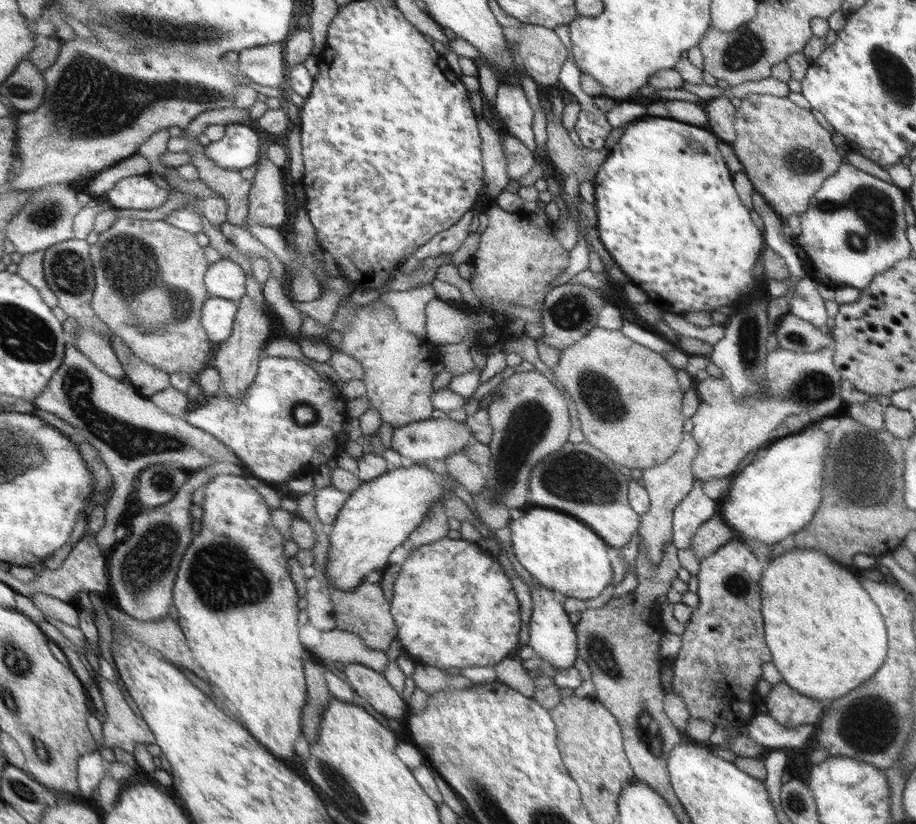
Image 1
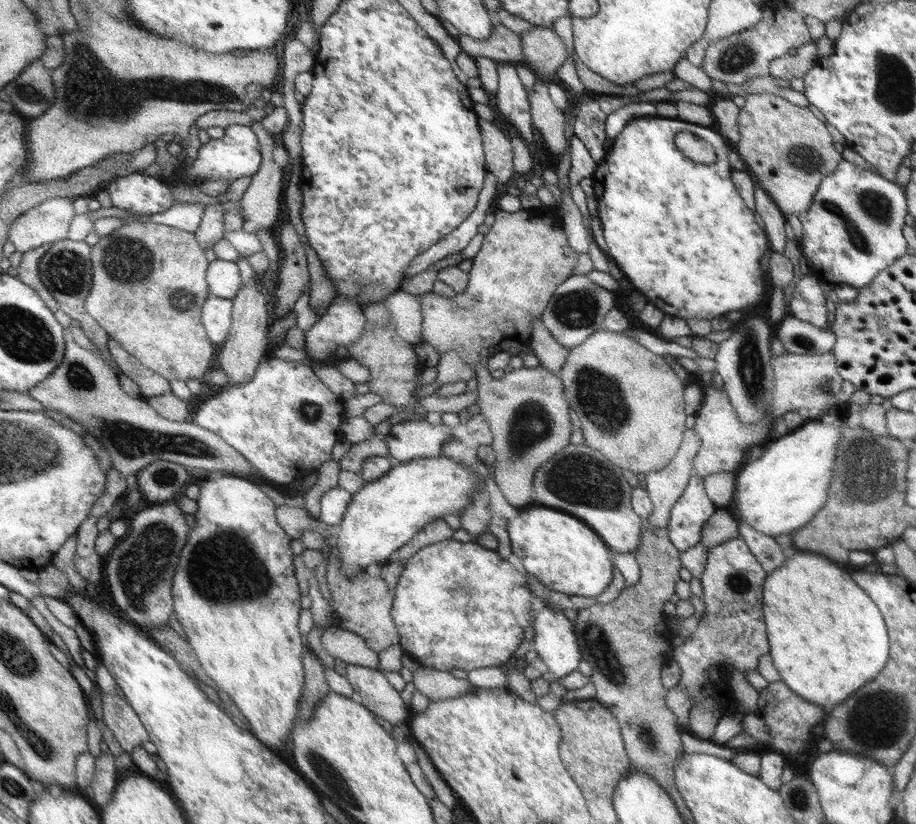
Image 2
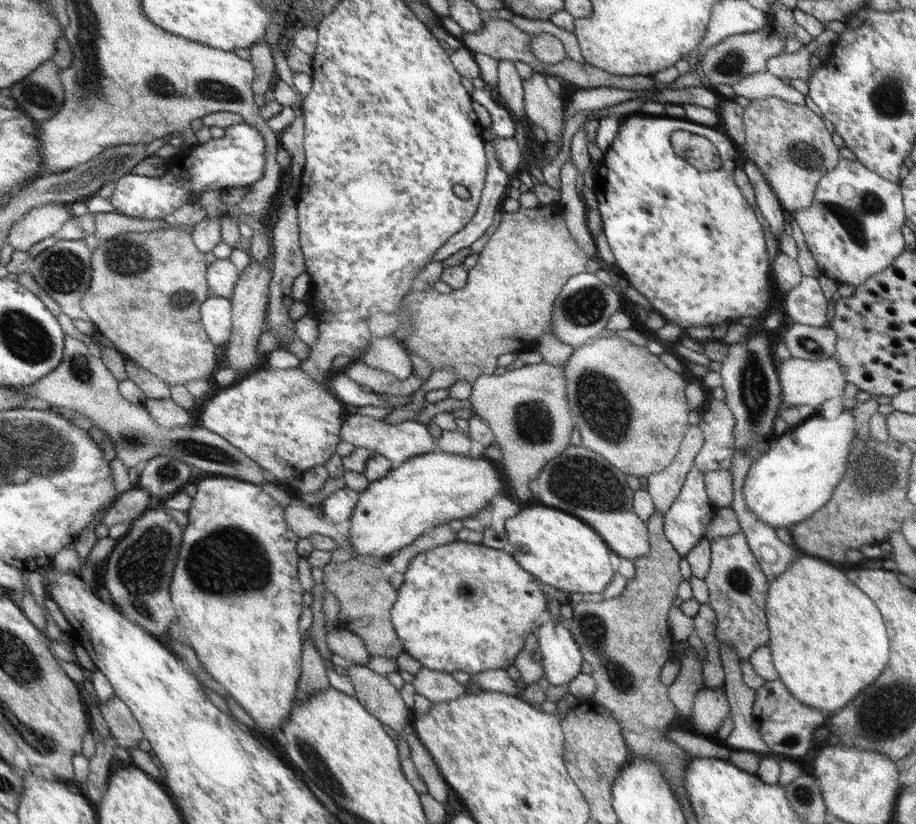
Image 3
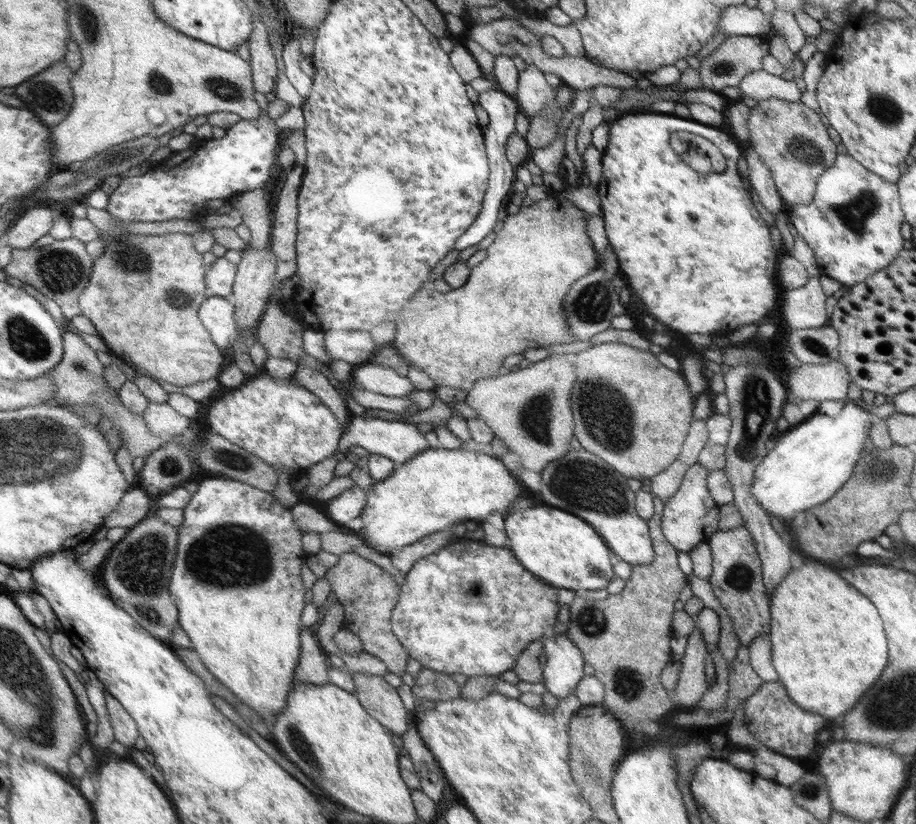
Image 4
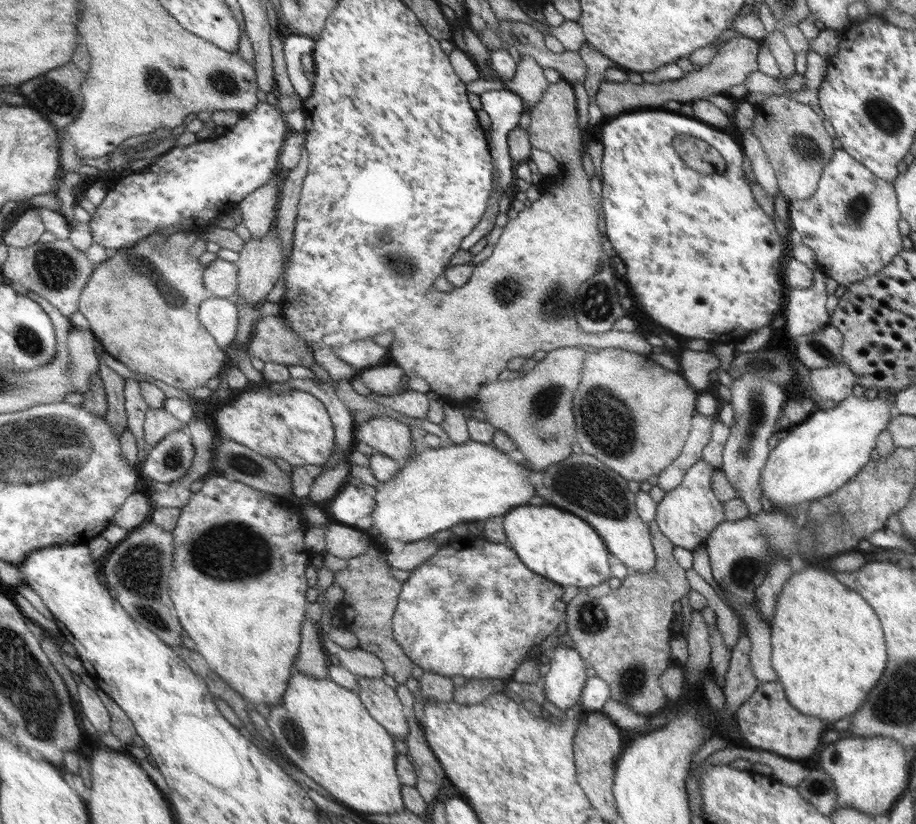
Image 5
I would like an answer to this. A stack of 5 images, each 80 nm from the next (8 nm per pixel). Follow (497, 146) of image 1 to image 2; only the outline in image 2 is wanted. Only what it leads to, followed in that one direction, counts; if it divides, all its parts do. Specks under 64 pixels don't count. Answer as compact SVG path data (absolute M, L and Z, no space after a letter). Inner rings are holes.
M479 120L483 137L483 150L486 151L487 172L495 175L498 186L513 176L513 149L510 139L495 126Z

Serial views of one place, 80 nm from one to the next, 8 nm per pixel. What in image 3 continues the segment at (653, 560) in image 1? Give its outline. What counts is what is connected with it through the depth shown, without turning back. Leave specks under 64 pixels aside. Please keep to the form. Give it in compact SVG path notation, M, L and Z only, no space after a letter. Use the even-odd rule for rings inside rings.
M691 425L686 430L686 437L683 438L678 454L670 466L658 474L647 477L646 492L653 502L654 511L663 514L670 509L703 443L702 430L697 425Z

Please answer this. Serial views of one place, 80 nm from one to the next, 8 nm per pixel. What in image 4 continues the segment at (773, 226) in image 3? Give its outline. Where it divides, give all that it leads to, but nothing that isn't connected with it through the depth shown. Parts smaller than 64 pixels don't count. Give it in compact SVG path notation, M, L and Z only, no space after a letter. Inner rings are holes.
M746 145L744 158L748 168L748 182L756 192L758 199L763 206L774 215L781 210L782 200L771 178L771 173L767 170L765 163L759 158L755 149Z

